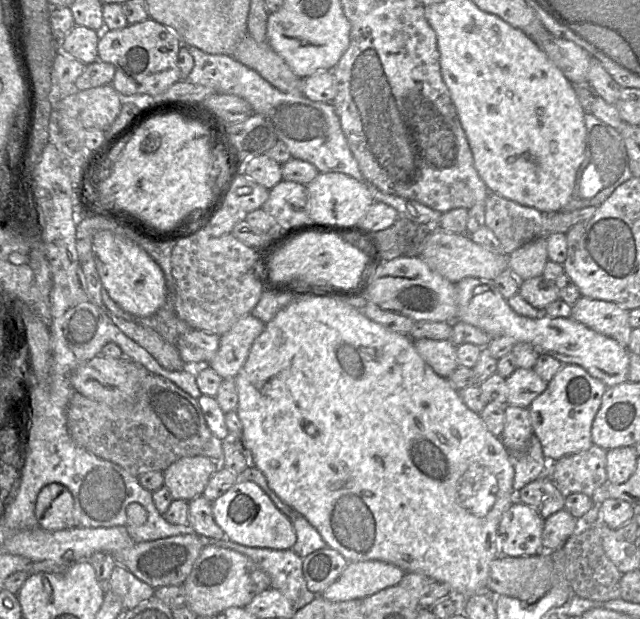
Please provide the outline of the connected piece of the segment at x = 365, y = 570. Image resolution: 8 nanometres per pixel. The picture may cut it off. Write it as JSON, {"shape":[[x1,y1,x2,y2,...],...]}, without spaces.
{"shape":[[379,560,350,562,321,596,335,602,362,599,398,585,405,573,401,568]]}

